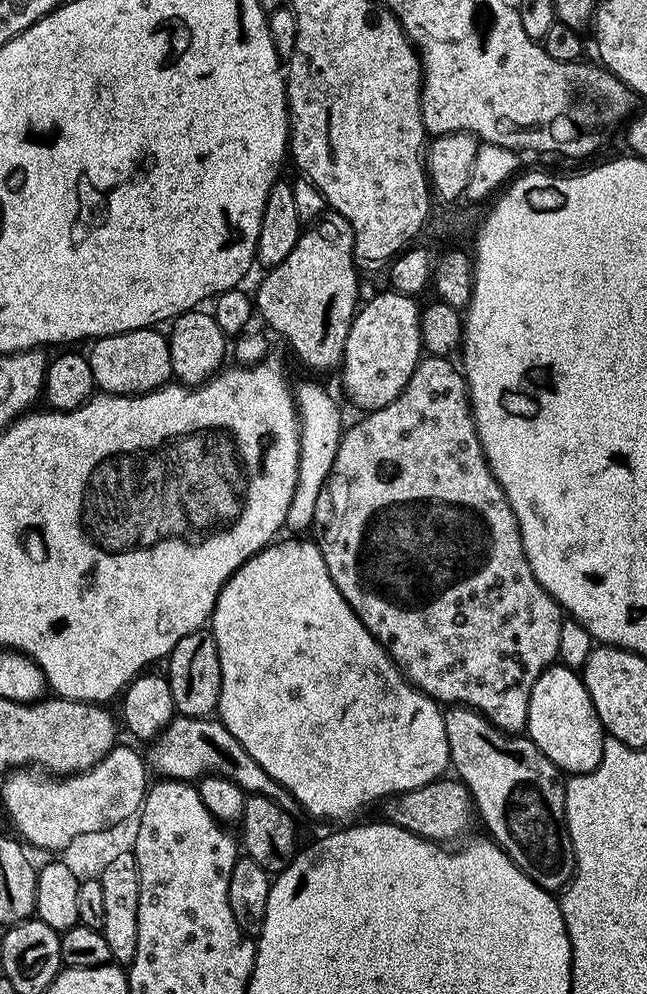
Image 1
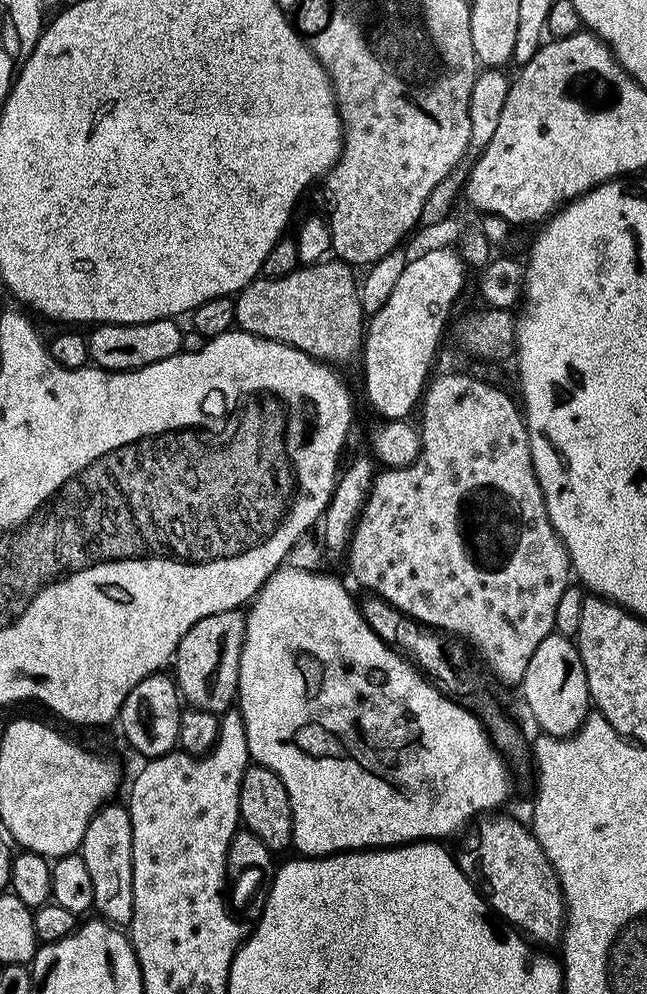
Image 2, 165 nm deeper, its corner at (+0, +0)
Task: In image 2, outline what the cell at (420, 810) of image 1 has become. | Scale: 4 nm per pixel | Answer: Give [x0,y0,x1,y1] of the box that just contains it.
[458,814,566,945]

